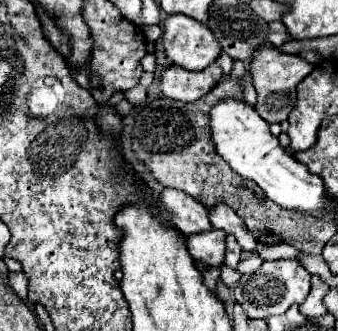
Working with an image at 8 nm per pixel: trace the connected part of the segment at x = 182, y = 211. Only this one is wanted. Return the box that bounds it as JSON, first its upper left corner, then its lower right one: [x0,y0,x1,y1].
[160,189,212,235]

